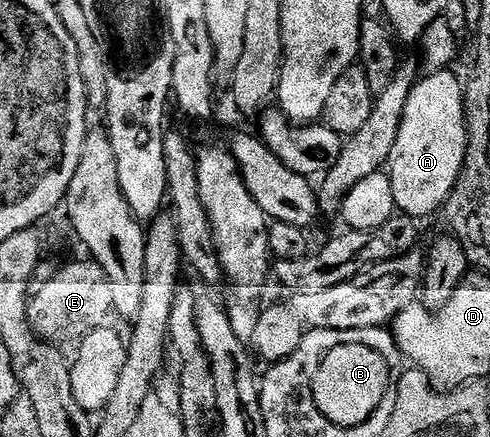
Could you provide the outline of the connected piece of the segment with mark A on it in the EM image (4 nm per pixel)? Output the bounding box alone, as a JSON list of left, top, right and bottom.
[387,70,465,218]

